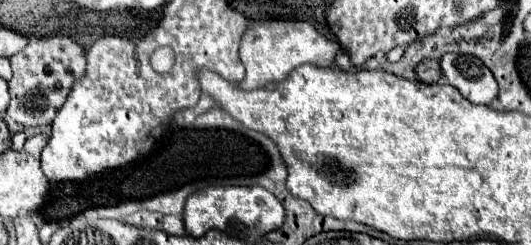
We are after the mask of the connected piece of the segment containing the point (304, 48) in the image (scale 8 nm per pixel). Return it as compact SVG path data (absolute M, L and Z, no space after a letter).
M281 19L253 21L253 25L243 33L239 45L239 57L247 69L247 75L239 86L245 91L250 91L255 87L263 87L271 81L283 81L295 67L305 63L329 67L333 65L337 49L339 49L337 43L329 41L307 21L281 21Z

